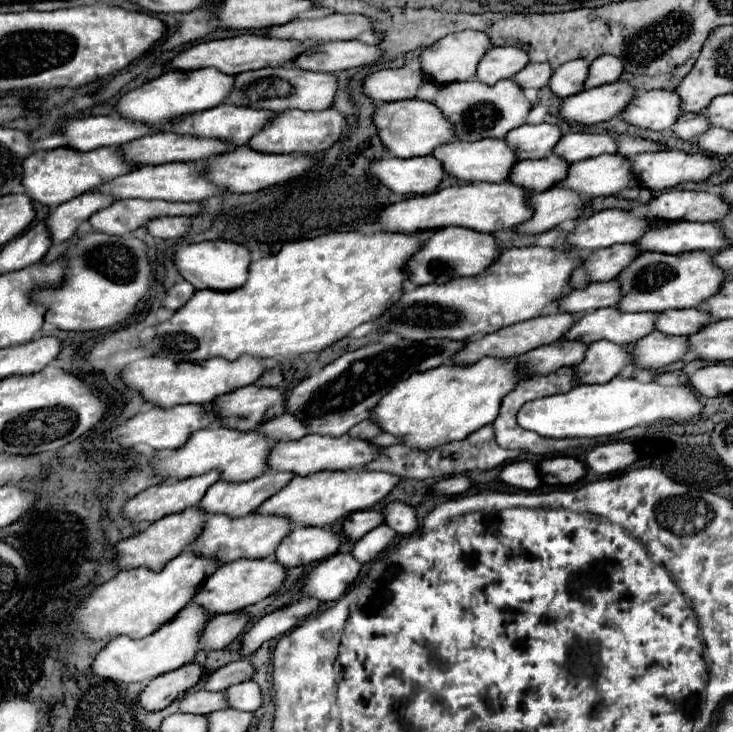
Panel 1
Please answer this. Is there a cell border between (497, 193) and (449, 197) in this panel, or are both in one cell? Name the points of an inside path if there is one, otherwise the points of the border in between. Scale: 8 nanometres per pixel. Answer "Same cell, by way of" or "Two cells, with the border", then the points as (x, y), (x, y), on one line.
Same cell, by way of (474, 192)

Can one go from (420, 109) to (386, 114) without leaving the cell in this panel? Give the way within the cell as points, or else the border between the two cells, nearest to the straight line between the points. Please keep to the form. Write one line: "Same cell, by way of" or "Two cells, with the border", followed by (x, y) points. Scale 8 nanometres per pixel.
Same cell, by way of (389, 111)

